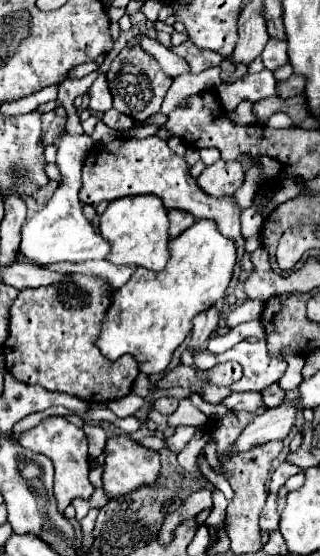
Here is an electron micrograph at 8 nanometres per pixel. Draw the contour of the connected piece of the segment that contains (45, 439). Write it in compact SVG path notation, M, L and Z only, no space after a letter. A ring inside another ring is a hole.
M51 416L39 422L39 426L35 426L29 432L23 432L21 436L17 436L19 444L27 450L33 450L37 454L45 454L53 460L55 466L55 498L57 498L57 506L59 510L65 510L65 506L69 506L69 502L73 498L83 498L89 500L91 494L95 492L93 484L89 482L89 452L87 452L87 436L81 428L73 426L71 422L67 422L65 418L59 416Z

